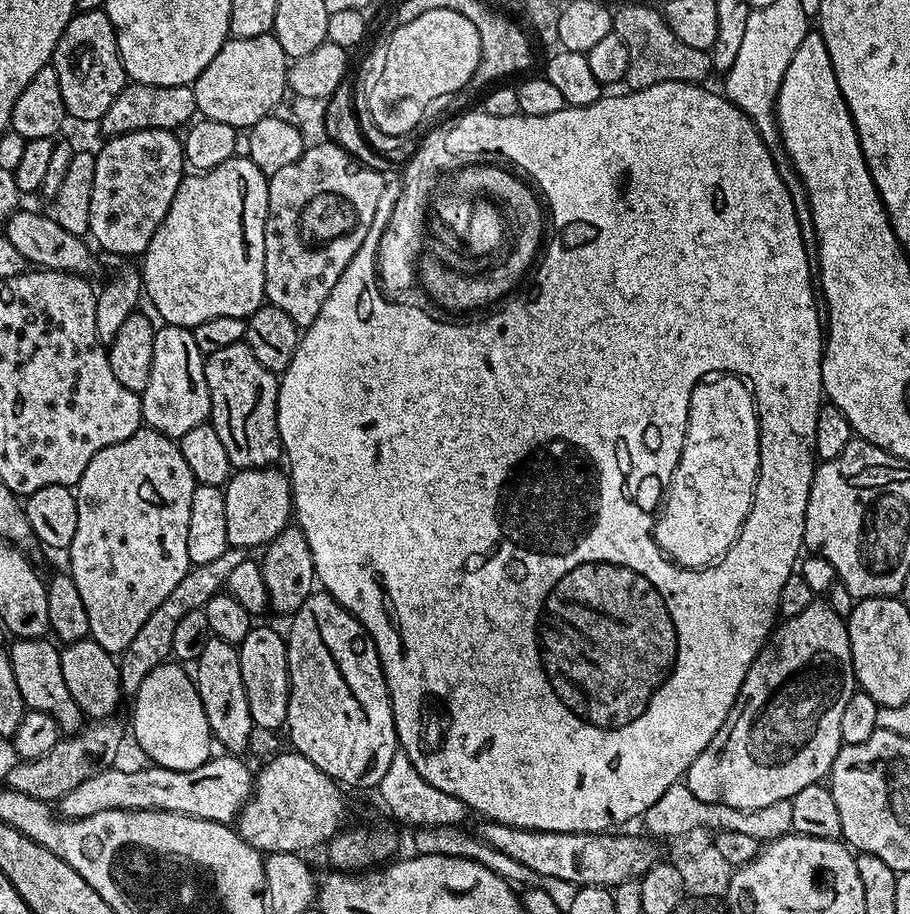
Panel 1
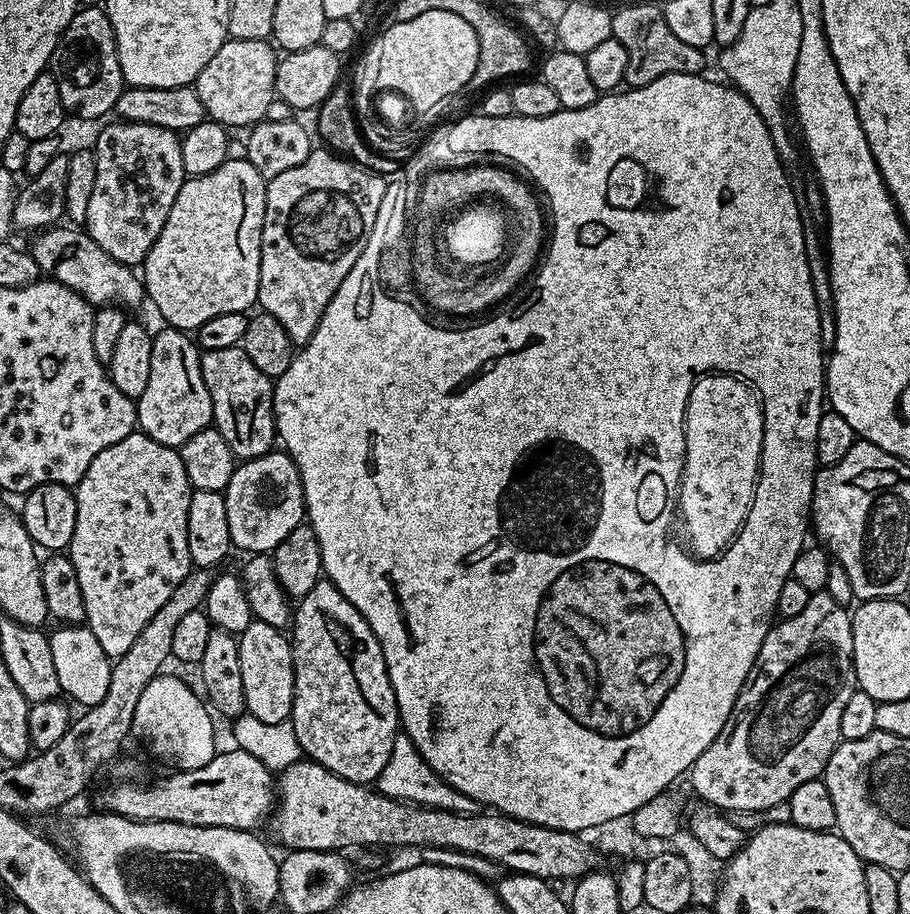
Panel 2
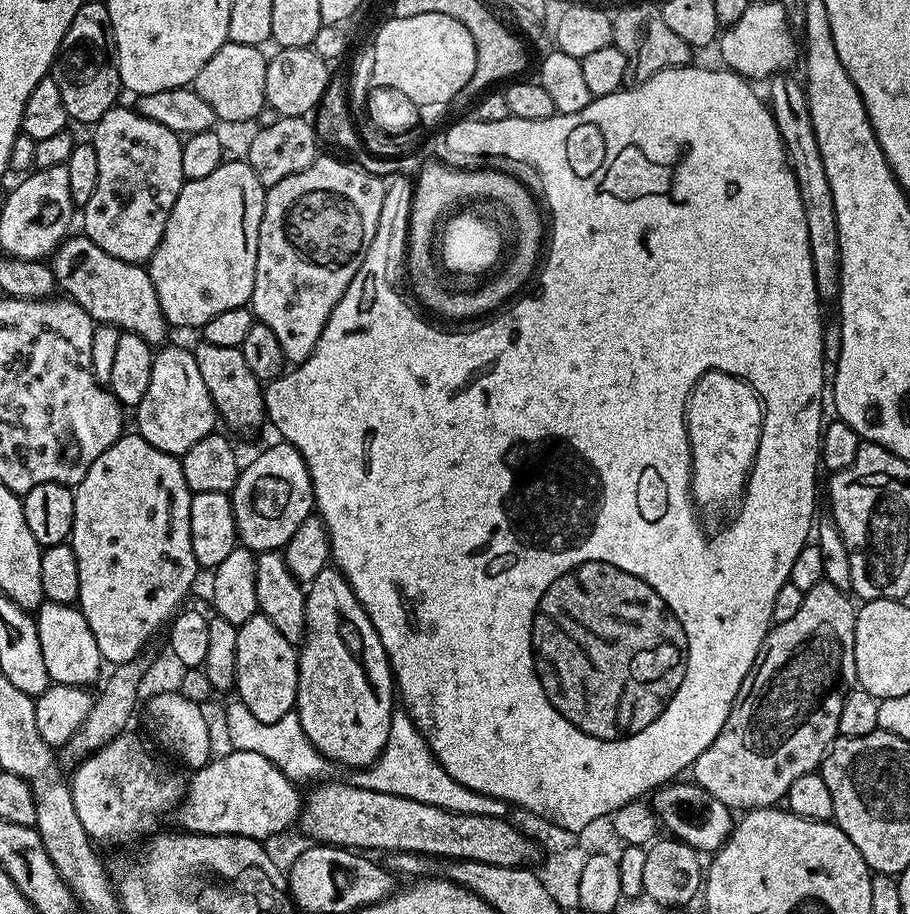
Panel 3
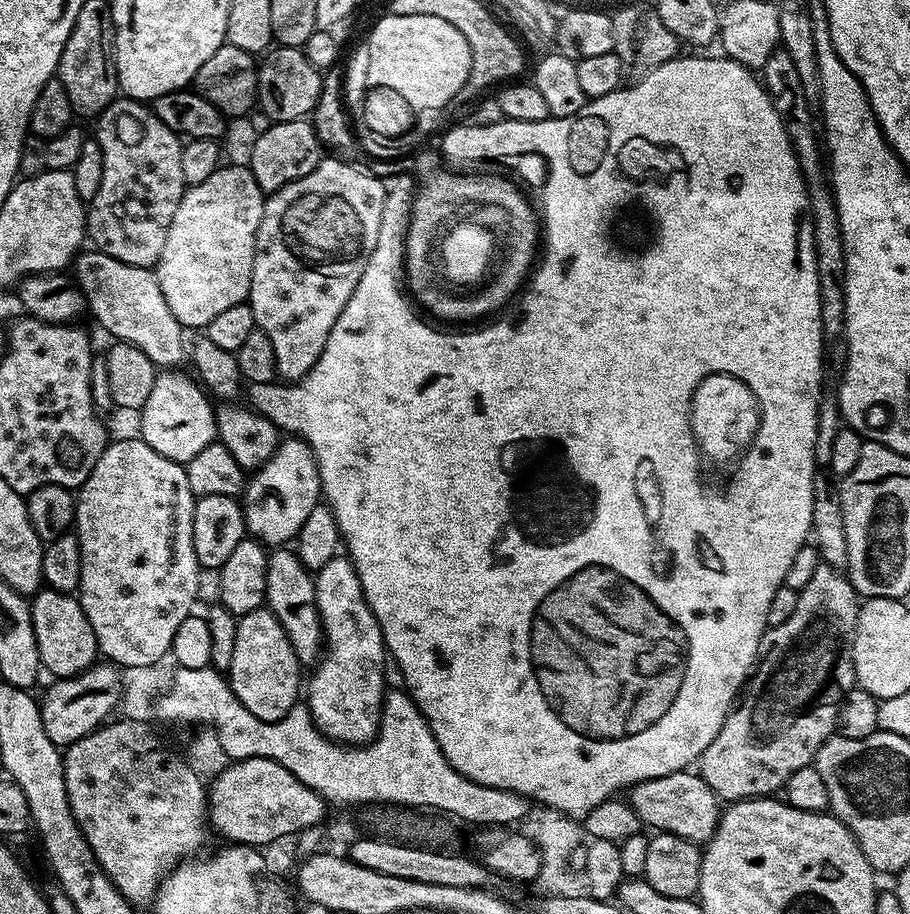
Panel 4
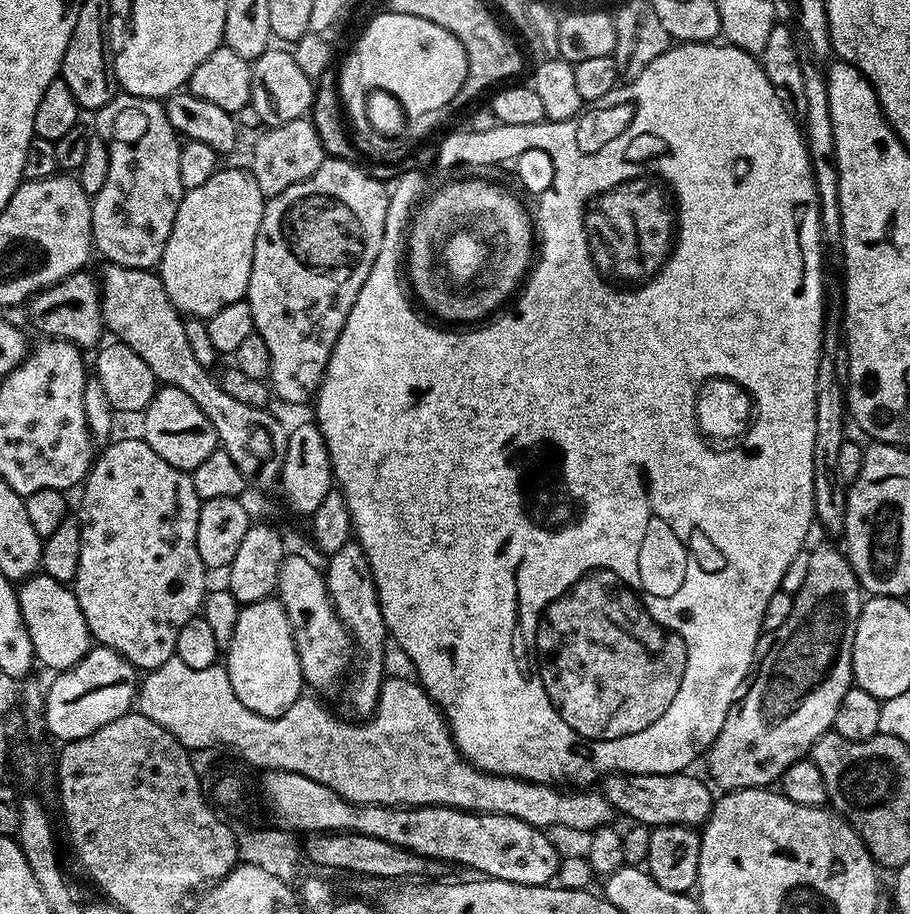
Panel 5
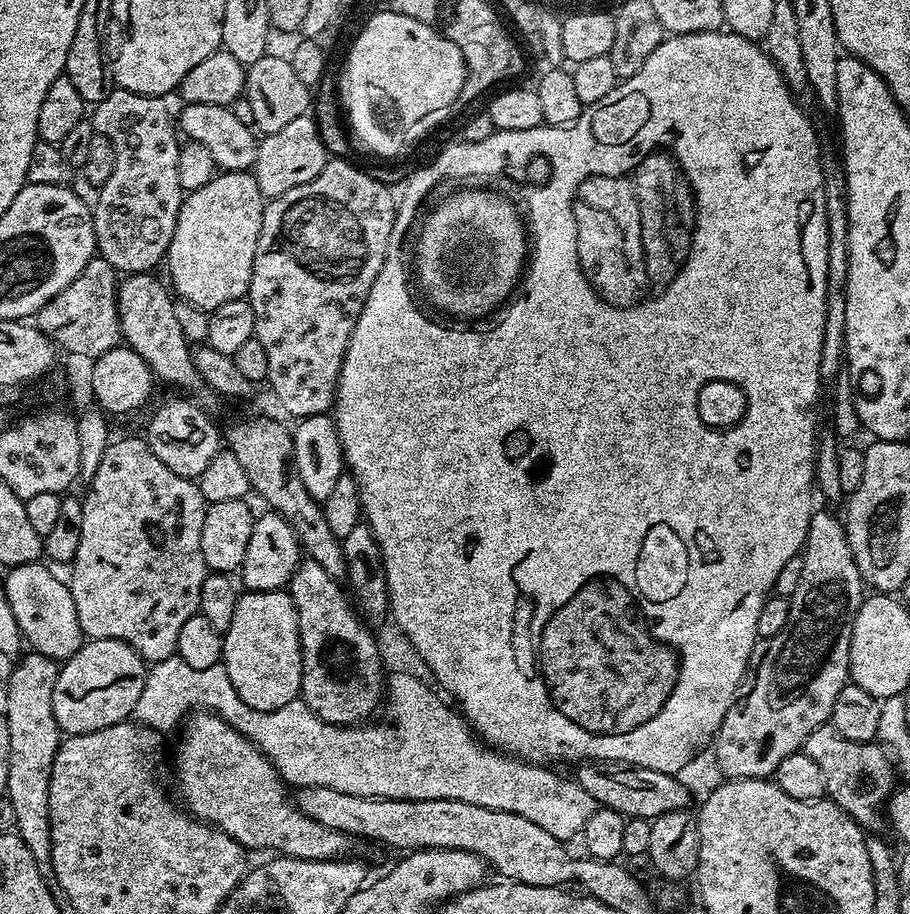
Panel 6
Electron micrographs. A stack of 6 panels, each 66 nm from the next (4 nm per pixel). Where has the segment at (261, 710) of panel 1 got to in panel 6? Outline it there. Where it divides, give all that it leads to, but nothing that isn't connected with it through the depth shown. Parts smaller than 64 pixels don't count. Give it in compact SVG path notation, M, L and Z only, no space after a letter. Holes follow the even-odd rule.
M245 591L238 598L230 630L222 633L222 639L224 669L230 674L230 682L234 682L234 690L238 690L238 698L242 698L246 706L273 712L300 696L302 654L298 618L287 591Z

